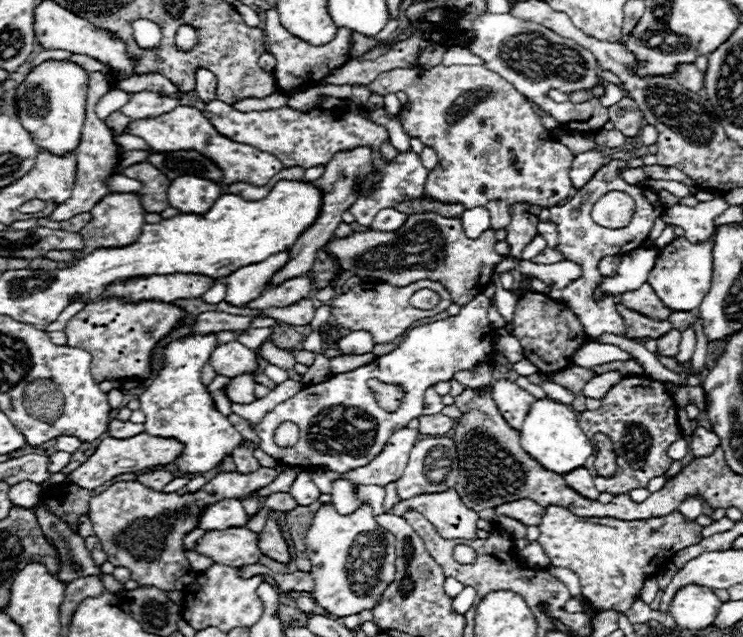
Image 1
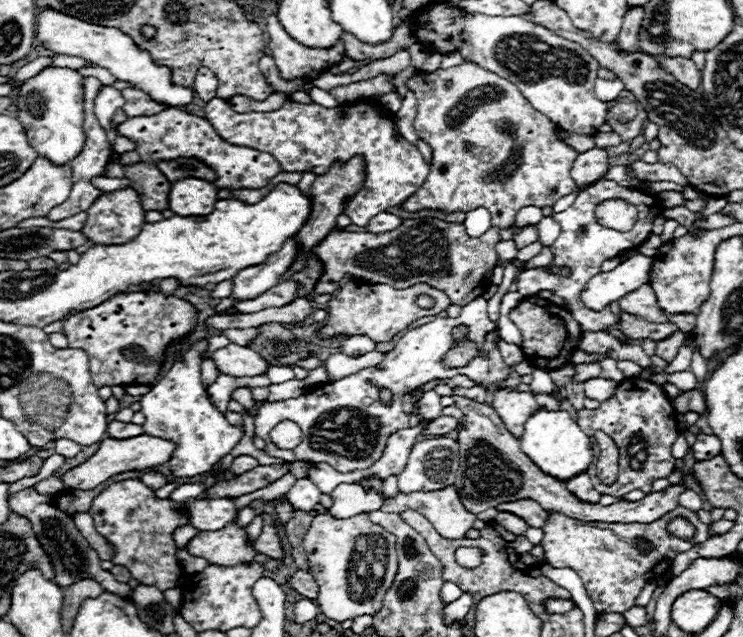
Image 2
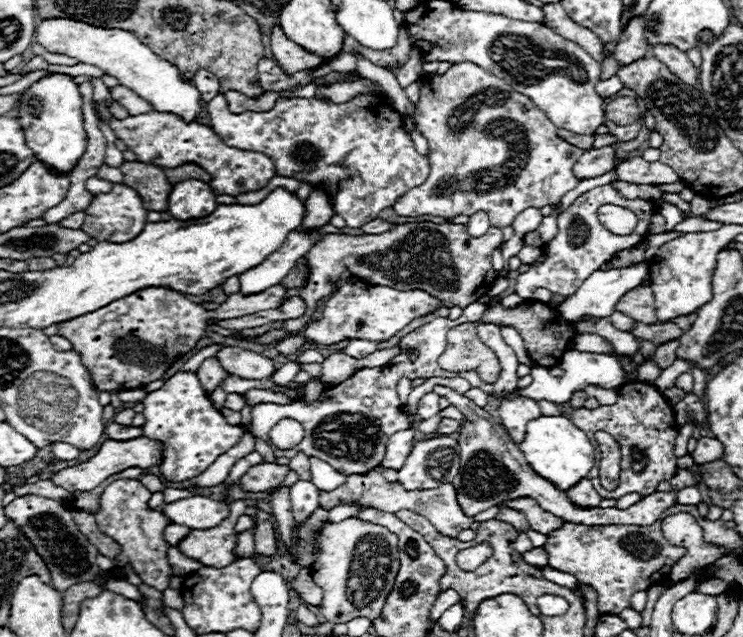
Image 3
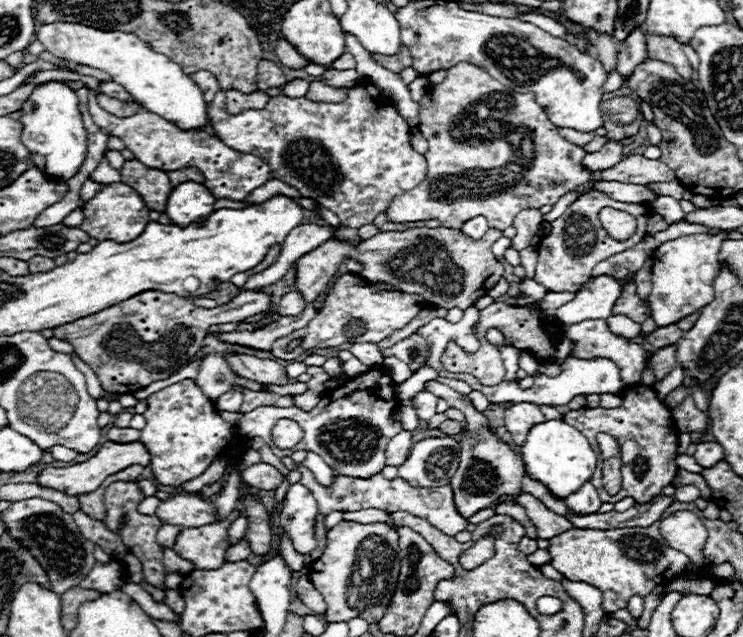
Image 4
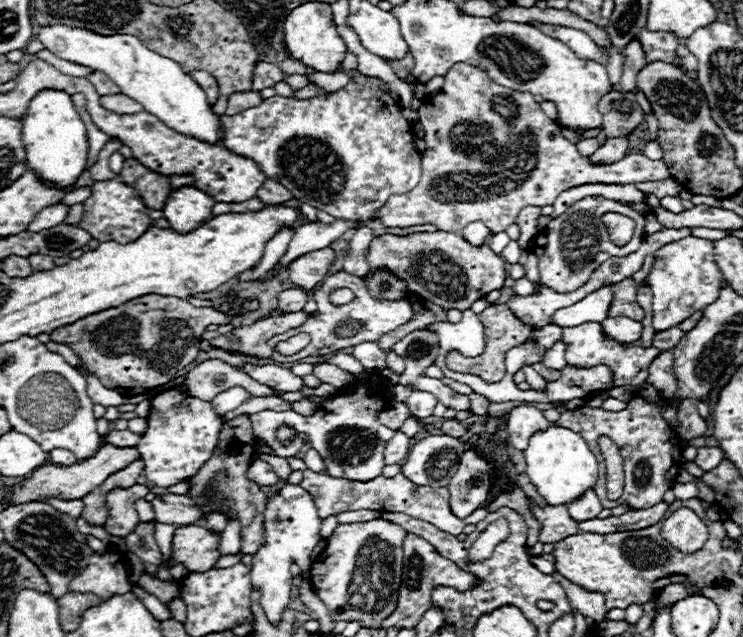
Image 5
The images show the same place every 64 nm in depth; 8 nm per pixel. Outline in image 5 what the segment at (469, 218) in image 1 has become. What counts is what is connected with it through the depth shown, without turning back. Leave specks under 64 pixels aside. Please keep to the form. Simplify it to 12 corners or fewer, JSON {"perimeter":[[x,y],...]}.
{"perimeter":[[482,222],[462,228],[462,238],[474,246],[482,246],[488,228]]}

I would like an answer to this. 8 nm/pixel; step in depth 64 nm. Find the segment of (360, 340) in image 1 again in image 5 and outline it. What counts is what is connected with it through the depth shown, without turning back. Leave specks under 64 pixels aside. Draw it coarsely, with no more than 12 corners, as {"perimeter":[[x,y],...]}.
{"perimeter":[[362,342],[352,356],[368,372],[386,368],[386,350],[376,342]]}

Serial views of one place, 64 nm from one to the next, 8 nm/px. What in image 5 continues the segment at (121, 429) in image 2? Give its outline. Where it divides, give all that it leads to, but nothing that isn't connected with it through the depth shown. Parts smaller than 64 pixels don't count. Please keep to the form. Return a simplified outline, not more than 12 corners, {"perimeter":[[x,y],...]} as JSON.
{"perimeter":[[112,430],[108,442],[116,448],[136,446],[140,436],[130,430]]}

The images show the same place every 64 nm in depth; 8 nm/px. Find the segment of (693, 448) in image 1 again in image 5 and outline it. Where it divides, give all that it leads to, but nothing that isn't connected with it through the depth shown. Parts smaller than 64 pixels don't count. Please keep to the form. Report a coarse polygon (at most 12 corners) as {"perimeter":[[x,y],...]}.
{"perimeter":[[698,448],[696,464],[704,472],[724,460],[720,448]]}

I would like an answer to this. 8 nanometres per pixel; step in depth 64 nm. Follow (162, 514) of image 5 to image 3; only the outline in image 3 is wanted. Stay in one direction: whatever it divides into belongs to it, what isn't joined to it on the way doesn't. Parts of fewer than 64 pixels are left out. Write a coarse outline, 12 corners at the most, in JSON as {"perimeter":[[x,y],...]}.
{"perimeter":[[190,496],[164,504],[172,524],[214,528],[230,508],[220,500]]}

